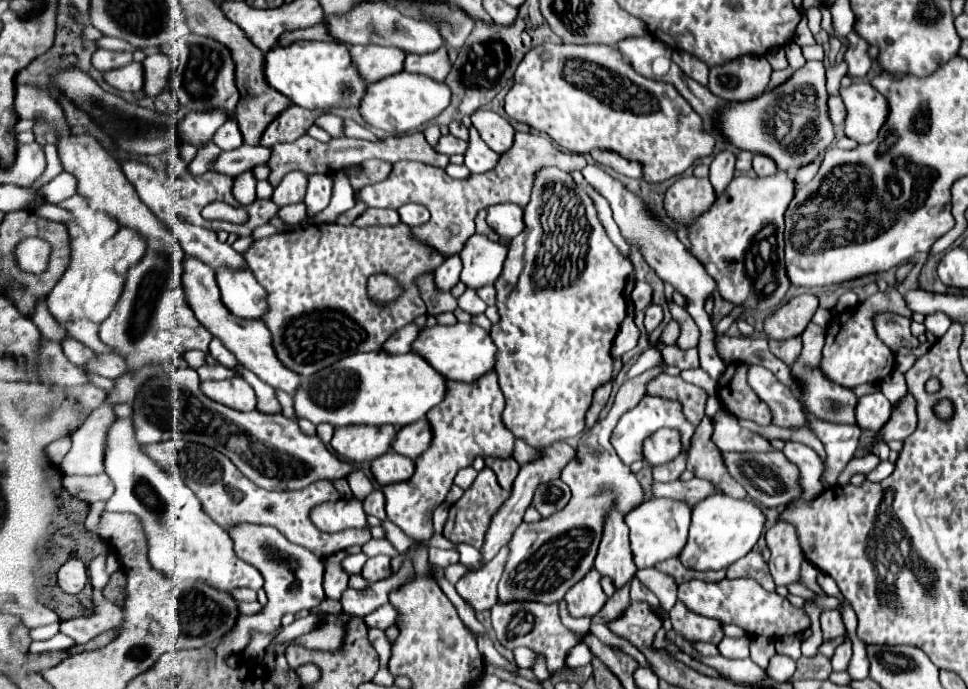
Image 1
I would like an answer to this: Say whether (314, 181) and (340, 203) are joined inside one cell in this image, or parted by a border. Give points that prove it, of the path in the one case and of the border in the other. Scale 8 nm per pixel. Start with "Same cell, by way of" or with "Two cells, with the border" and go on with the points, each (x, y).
Two cells, with the border (311, 222), (311, 219), (316, 214), (321, 213), (324, 208), (327, 208), (330, 203), (333, 186), (332, 174)

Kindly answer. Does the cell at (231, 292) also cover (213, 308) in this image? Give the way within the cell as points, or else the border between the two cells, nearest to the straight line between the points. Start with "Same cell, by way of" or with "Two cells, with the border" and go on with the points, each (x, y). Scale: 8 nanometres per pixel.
Two cells, with the border (216, 270), (217, 285), (220, 289), (224, 306), (237, 317), (261, 319)

